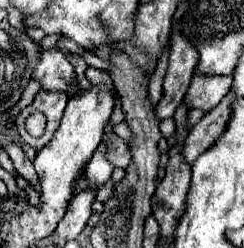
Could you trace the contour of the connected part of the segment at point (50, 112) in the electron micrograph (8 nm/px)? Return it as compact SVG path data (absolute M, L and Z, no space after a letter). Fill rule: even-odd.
M40 90L40 92L36 94L34 102L32 102L30 106L26 106L26 108L20 112L20 116L16 118L16 126L18 126L20 138L22 138L24 142L28 142L30 146L34 146L36 150L40 150L42 146L46 146L46 144L50 142L50 138L54 136L54 132L58 130L58 124L60 124L62 116L64 116L66 104L68 104L68 96L66 96L64 92L44 92L44 90ZM34 112L42 112L42 114L46 116L46 120L48 120L48 126L46 126L46 130L44 130L44 134L42 134L40 138L30 136L30 134L26 132L26 128L24 128L26 118L28 118L30 114L34 114Z

